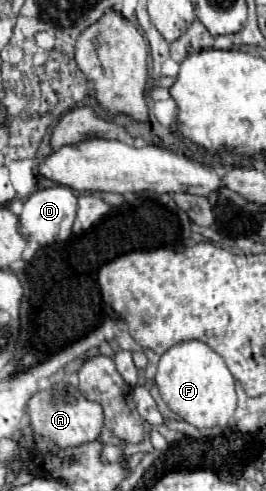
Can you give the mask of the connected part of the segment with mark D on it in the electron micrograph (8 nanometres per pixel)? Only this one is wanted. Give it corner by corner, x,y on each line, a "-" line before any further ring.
55,185
49,189
39,189
33,195
29,195
27,201
23,203
23,211
19,215
19,233
27,241
35,241
41,247
51,245
51,243
63,243
71,235
75,209
77,209
77,195
71,187

